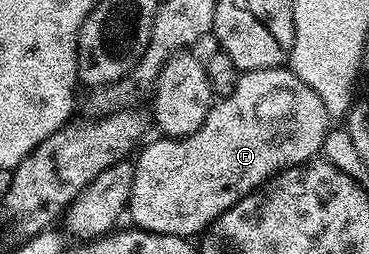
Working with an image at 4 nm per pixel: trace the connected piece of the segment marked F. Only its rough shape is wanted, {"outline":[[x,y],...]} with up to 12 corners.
{"outline":[[287,66],[246,71],[202,129],[139,148],[133,228],[193,237],[330,120]]}

